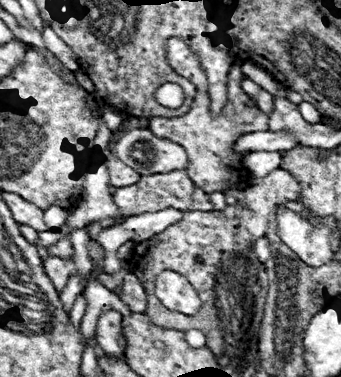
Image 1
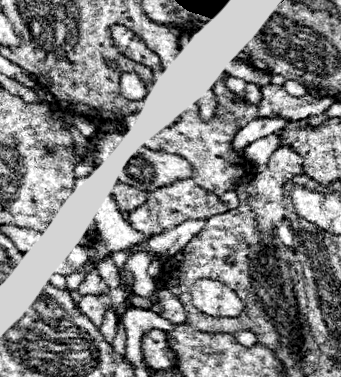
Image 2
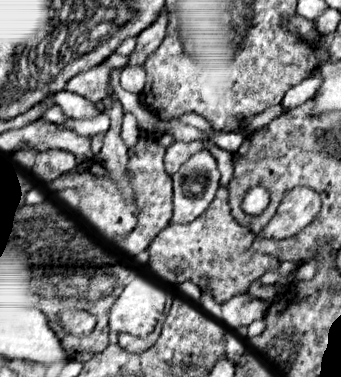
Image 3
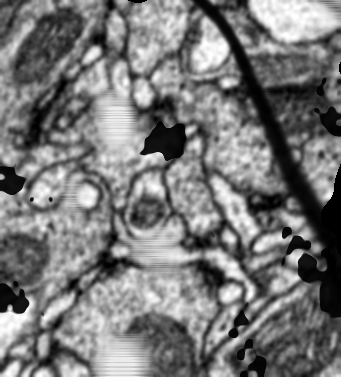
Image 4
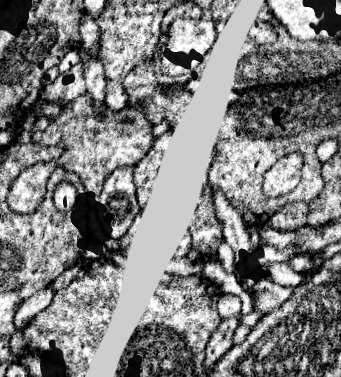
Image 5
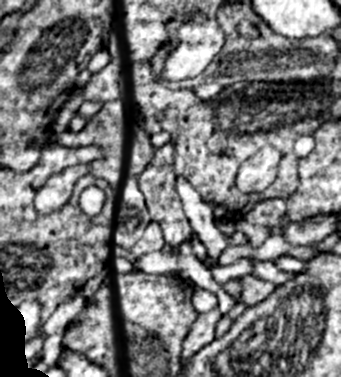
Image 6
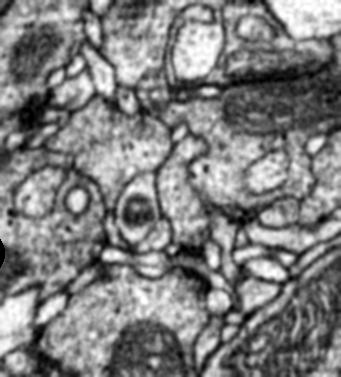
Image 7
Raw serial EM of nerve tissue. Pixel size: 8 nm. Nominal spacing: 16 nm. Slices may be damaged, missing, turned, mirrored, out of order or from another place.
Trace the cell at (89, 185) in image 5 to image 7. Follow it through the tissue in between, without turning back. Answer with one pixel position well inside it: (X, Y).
(109, 148)

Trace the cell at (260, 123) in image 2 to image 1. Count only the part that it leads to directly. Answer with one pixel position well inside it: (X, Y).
(259, 141)

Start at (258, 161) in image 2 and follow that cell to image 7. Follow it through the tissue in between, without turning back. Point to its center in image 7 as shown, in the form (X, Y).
(127, 102)

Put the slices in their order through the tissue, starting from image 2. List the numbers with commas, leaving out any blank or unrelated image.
2, 1, 6, 4, 5, 3, 7

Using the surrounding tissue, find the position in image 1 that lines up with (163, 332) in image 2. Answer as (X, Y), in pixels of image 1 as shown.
(120, 317)

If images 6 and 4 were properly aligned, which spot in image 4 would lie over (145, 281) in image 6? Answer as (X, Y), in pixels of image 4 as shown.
(169, 275)

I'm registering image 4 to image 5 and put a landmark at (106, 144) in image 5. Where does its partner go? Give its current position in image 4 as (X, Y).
(133, 144)

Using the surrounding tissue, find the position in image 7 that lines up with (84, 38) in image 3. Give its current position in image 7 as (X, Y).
(271, 335)

